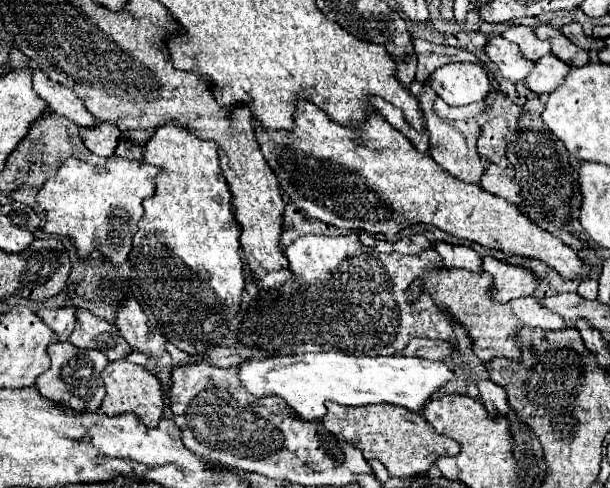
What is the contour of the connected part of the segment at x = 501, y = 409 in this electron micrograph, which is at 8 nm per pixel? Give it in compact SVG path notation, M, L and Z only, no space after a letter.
M478 382L478 390L490 416L508 416L510 406L508 406L504 388L500 388L494 382Z

